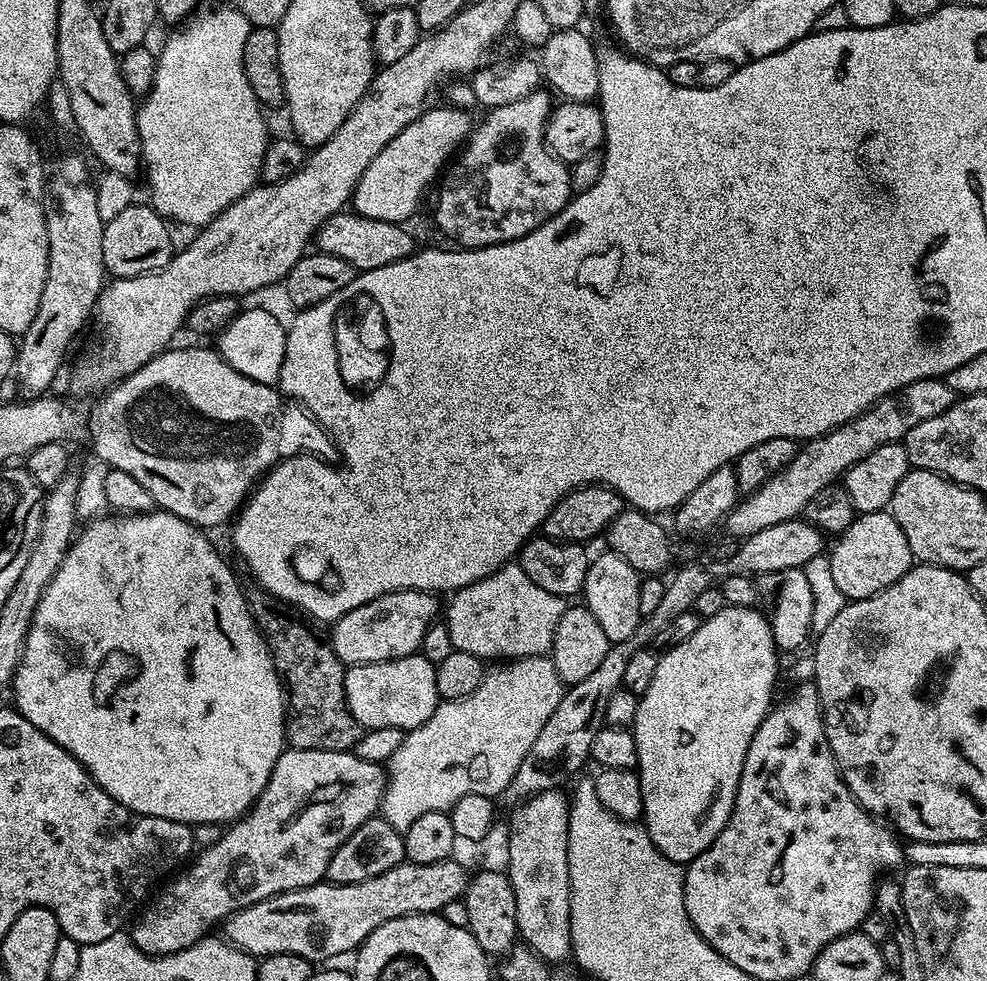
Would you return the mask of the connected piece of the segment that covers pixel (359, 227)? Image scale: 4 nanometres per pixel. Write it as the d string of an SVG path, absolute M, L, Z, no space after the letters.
M345 210L336 213L326 223L320 225L318 248L326 254L346 258L346 262L350 262L353 268L360 272L369 272L382 266L390 266L417 251L418 244L412 241L412 236L406 229L404 224L382 222L378 218L359 216L354 210Z

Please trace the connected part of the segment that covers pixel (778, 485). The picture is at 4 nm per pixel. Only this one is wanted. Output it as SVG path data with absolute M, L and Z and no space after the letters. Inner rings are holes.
M944 378L919 380L913 384L902 386L897 392L891 392L888 396L882 397L877 404L867 408L850 422L839 424L836 428L831 428L826 434L816 437L815 440L807 441L781 472L774 473L758 491L747 493L736 504L726 517L727 531L733 536L743 538L750 534L758 534L758 530L766 530L766 526L774 526L778 522L797 519L808 505L819 497L820 491L829 487L833 482L839 481L849 468L862 462L862 458L866 458L866 454L874 454L874 450L878 450L878 446L903 441L904 436L910 434L910 430L914 430L914 426L918 426L918 422L938 418L938 414L942 414L942 410L950 410L950 406L957 398L957 392L950 390L947 379Z

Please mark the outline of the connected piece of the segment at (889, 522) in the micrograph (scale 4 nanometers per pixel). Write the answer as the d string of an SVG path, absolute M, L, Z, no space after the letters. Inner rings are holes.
M891 511L865 512L857 515L851 526L839 533L828 560L835 585L849 601L865 600L898 582L914 567L914 557L902 526L892 516Z

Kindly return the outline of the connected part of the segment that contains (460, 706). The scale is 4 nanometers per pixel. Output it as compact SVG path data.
M547 655L523 656L521 660L510 660L485 675L482 686L474 694L460 700L444 700L434 714L422 726L411 729L405 735L402 746L386 761L388 786L384 789L382 819L390 822L401 834L418 822L427 812L448 812L466 794L482 794L499 797L505 786L514 778L518 766L526 758L534 738L542 734L546 718L554 714L554 706L566 691L554 662Z

